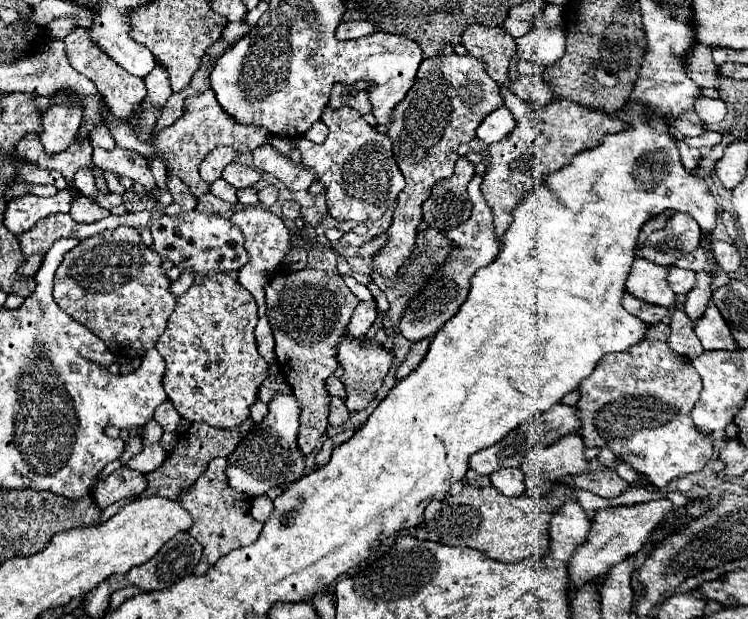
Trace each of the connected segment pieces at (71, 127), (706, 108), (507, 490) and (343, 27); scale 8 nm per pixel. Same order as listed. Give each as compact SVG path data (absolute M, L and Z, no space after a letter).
M69 101L53 105L49 111L45 111L41 117L43 131L39 135L45 151L57 153L69 147L69 143L77 135L81 119L83 119L83 109Z
M701 97L695 103L695 111L699 113L699 117L703 119L705 125L715 125L719 121L723 121L725 113L727 113L727 105L721 99L707 99Z
M515 467L499 469L499 471L491 473L489 479L491 479L491 485L507 497L517 497L517 495L523 495L523 491L525 491L525 475L519 467L517 469Z
M351 21L351 23L341 23L335 31L335 37L337 39L343 39L343 37L357 39L357 37L369 35L373 31L377 31L377 27L373 27L373 23L369 23L369 21Z

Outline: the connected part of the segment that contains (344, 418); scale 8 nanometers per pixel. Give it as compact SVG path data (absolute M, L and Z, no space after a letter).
M333 397L329 407L331 407L331 413L329 413L329 425L339 427L339 425L345 425L345 423L349 421L349 409L347 409L347 405L345 405L343 399Z

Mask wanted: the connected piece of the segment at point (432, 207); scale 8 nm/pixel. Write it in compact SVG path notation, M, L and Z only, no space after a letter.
M461 157L455 163L451 179L433 187L433 195L423 203L423 223L437 231L449 231L471 215L471 201L467 197L467 185L475 175L475 167Z

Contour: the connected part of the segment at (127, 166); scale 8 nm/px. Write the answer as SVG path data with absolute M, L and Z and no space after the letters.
M95 147L93 165L103 169L103 171L109 171L115 175L125 175L125 177L141 183L147 191L147 197L151 201L157 199L157 183L155 183L155 177L151 173L149 161L143 155L139 155L137 151L119 149L119 147L105 151L105 149Z

